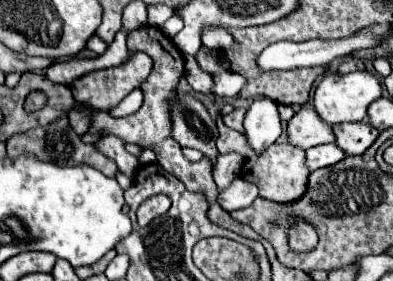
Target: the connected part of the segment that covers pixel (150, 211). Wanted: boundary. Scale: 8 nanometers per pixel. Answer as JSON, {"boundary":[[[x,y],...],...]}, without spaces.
{"boundary":[[[156,195],[147,199],[147,201],[143,201],[141,207],[137,209],[137,221],[139,221],[139,225],[143,225],[143,227],[149,225],[155,217],[167,213],[169,205],[171,205],[169,199],[163,195]]]}

